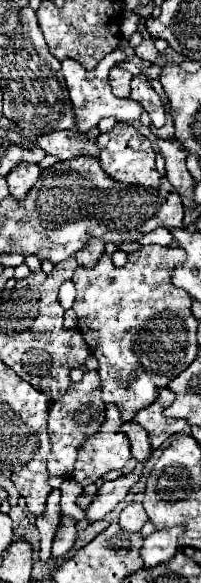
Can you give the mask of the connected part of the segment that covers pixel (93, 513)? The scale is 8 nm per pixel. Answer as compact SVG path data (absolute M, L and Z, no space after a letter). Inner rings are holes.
M137 463L135 471L131 475L123 475L115 481L105 481L103 487L99 489L93 505L87 511L87 519L97 521L97 519L103 519L109 511L113 511L115 505L119 501L123 501L123 497L131 491L131 487L141 479L141 475L143 475L143 463Z

